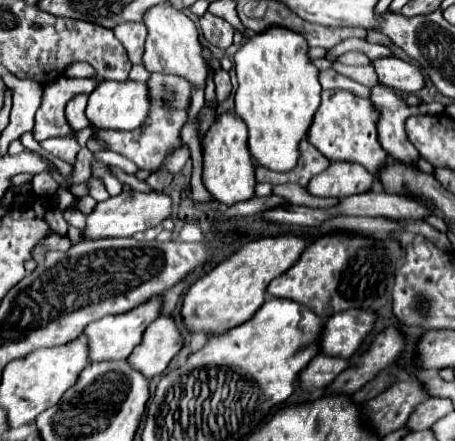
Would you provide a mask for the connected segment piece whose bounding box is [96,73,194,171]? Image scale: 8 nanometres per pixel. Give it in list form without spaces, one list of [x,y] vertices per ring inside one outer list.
[[[150,73],[150,79],[146,83],[150,91],[150,113],[142,127],[134,131],[96,131],[96,141],[102,141],[108,151],[116,151],[124,155],[126,159],[134,161],[140,169],[148,171],[158,171],[162,165],[164,155],[170,149],[182,147],[182,137],[180,131],[184,123],[188,121],[188,107],[190,107],[190,95],[194,91],[192,83],[186,81],[184,77],[178,75],[168,75],[168,73]]]

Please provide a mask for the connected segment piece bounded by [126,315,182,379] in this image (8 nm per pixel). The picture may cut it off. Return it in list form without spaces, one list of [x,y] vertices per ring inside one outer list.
[[[160,315],[142,335],[138,347],[134,347],[128,365],[142,373],[146,379],[160,375],[172,357],[182,349],[182,337],[168,315]]]

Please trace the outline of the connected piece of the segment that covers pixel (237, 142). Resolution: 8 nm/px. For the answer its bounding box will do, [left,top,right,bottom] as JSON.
[202,113,254,205]

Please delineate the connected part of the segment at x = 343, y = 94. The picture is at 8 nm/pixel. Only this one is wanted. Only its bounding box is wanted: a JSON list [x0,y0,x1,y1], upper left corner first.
[308,89,388,181]

